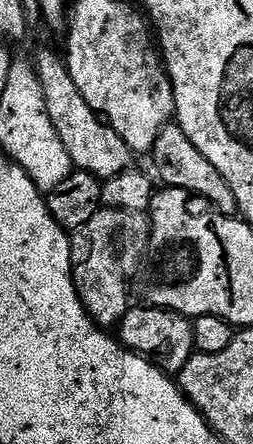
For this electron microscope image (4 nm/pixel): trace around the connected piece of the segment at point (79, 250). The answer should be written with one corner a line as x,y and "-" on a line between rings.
102,209
82,229
71,232
72,280
78,297
101,329
112,329
126,317
130,300
128,286
140,271
140,262
149,254
148,238
152,236
152,225
145,212
130,213
122,209

